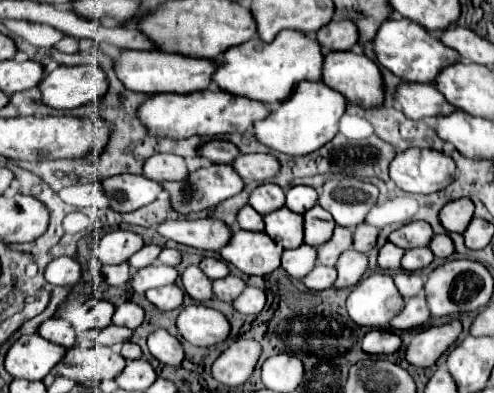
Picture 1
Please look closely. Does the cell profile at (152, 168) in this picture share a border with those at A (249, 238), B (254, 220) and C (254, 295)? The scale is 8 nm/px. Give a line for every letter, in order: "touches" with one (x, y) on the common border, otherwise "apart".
A: apart
B: apart
C: apart

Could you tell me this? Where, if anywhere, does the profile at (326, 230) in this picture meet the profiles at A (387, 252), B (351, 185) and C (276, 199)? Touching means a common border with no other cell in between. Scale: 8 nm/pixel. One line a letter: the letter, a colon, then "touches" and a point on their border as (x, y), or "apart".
A: apart
B: touches (326, 210)
C: apart

